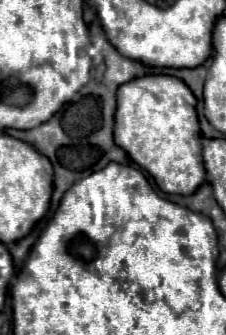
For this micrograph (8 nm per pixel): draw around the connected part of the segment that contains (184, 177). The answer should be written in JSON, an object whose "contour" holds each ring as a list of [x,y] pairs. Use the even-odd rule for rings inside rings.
{"contour":[[[148,74],[122,84],[118,88],[114,140],[166,194],[188,196],[204,182],[206,170],[202,164],[202,134],[196,114],[196,98],[180,78]]]}

